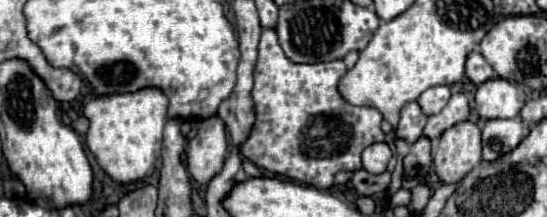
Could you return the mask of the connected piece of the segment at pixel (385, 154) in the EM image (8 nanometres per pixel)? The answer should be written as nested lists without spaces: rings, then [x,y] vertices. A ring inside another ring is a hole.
[[[386,142],[366,146],[362,152],[362,168],[370,174],[382,174],[390,158],[392,158],[392,150]]]

